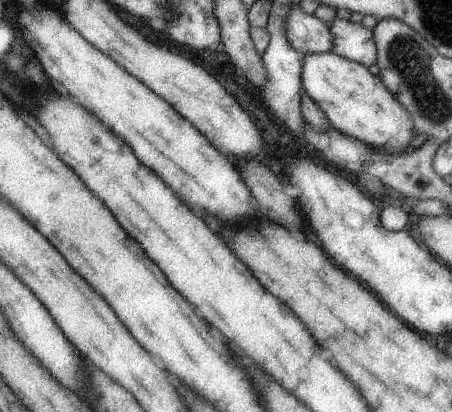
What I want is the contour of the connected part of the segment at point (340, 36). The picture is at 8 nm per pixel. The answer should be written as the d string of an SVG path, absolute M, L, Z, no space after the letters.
M336 16L329 24L332 32L332 52L370 67L377 62L377 48L373 30L368 30L362 23L344 20Z

